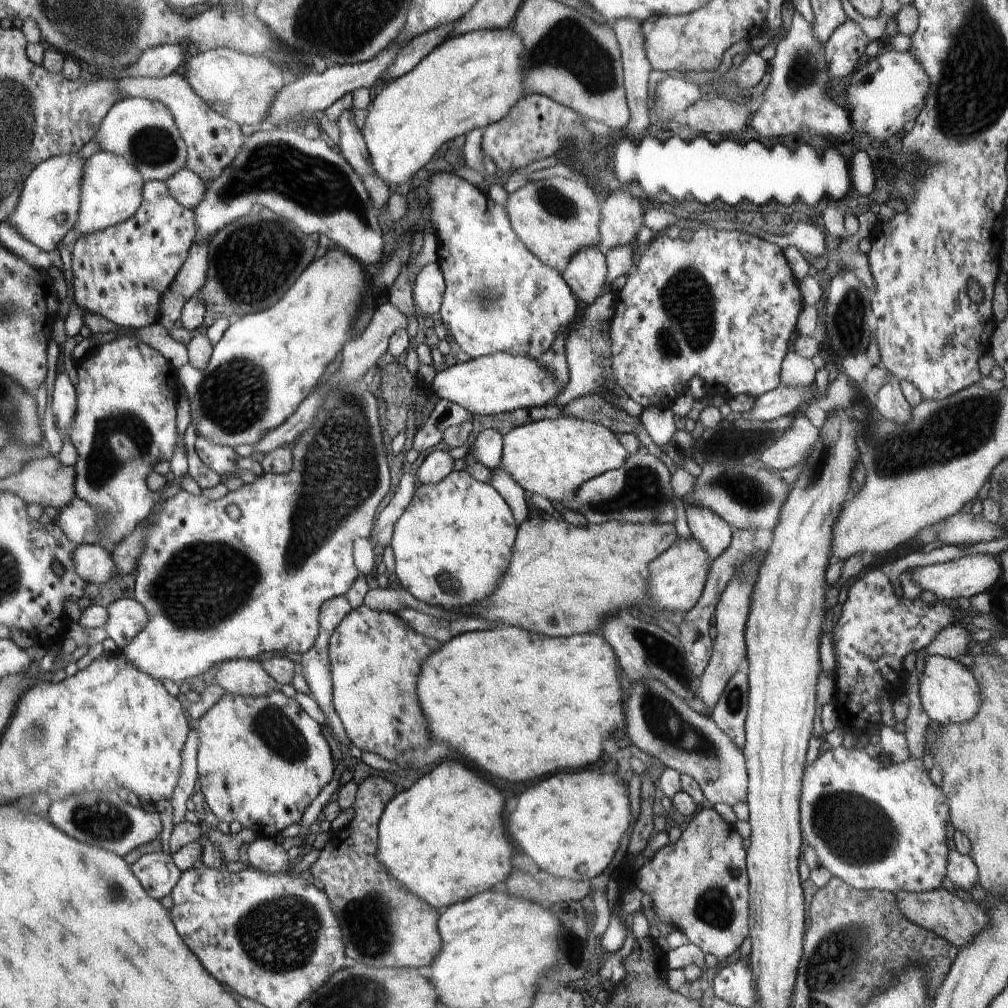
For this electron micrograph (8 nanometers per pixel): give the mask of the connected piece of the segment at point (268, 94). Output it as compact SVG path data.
M218 47L208 52L198 52L195 58L188 54L181 73L214 112L239 126L250 124L259 127L267 120L273 100L284 86L282 71L266 56L252 56Z

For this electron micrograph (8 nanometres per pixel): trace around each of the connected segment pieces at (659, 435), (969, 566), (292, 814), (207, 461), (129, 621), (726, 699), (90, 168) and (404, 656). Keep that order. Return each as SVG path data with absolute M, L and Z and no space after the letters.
M649 406L643 408L639 417L641 424L662 451L676 431L673 415L671 408Z
M977 553L962 556L947 563L916 567L909 571L923 588L923 591L931 590L942 602L956 603L959 599L969 599L978 593L990 591L990 588L1001 578L1003 566L998 555Z
M281 690L259 697L224 693L224 696L221 696L219 701L198 719L198 727L196 729L199 738L197 750L198 778L202 794L204 794L204 800L210 807L210 810L220 821L231 823L236 820L236 822L242 824L243 828L251 830L257 837L275 838L284 828L288 828L292 824L298 824L300 818L302 818L302 814L304 814L304 810L312 804L312 800L322 792L324 786L334 778L334 760L332 759L328 742L324 739L324 735L322 735L320 725L300 707L296 699L289 698Z
M200 435L193 440L193 443L198 458L216 474L222 476L241 471L236 466L240 457L232 447L210 442Z
M136 599L104 600L107 621L103 626L118 650L127 647L144 630L150 620L149 612Z
M739 670L725 684L711 710L711 719L716 726L725 732L740 750L745 745L748 689L747 673Z
M101 151L86 159L81 184L81 205L76 224L78 239L81 236L112 228L136 214L142 204L142 187L145 180L137 168L118 153Z
M362 603L340 621L329 640L333 705L347 737L360 750L374 752L396 764L401 759L410 759L413 751L432 744L429 724L417 695L418 669L423 661L412 648L408 634L412 634L412 629L392 611L378 611Z

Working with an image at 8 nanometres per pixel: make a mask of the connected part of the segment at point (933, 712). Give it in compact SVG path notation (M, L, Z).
M930 655L924 676L919 678L919 694L923 709L931 721L939 725L961 725L970 722L981 707L981 688L969 667L960 661L940 655Z

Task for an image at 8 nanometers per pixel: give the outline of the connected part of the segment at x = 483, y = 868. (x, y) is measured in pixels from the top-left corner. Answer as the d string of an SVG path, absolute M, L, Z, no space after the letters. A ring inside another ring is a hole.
M448 760L438 764L434 770L420 778L413 786L404 792L398 793L387 805L379 820L377 840L377 854L378 860L386 867L386 870L395 876L406 888L410 889L419 899L425 900L432 908L438 911L447 909L450 905L468 900L475 894L490 891L496 884L504 882L514 870L510 858L514 856L515 845L510 838L506 838L508 834L505 822L502 822L502 812L504 812L504 796L486 780L482 780L476 772L472 772L470 768L466 768L460 762Z

